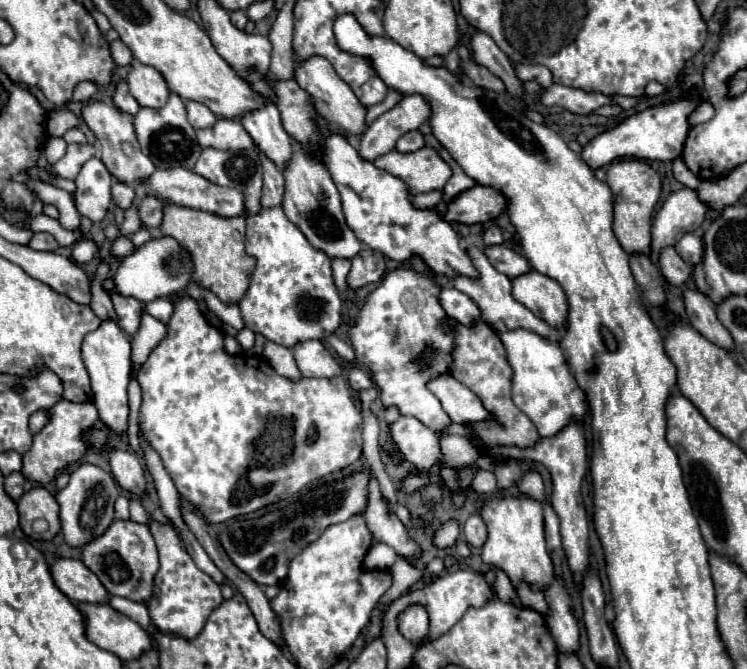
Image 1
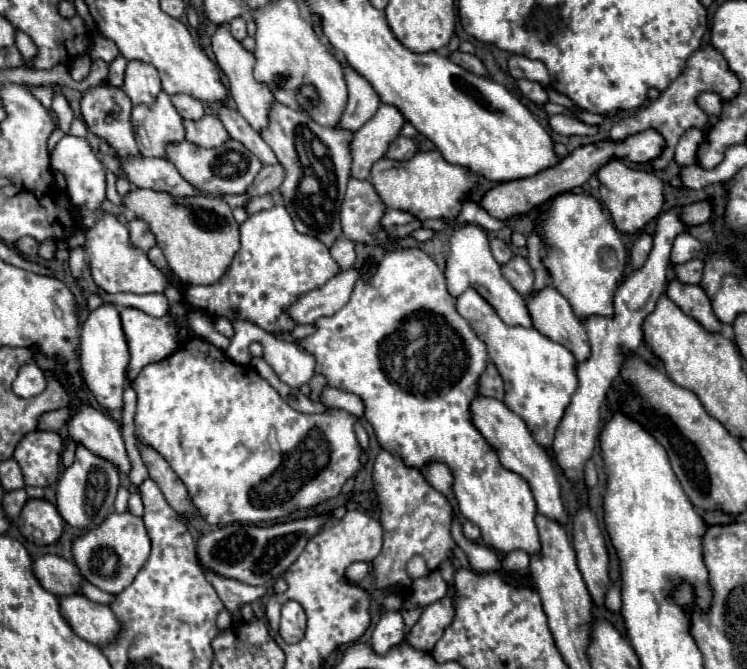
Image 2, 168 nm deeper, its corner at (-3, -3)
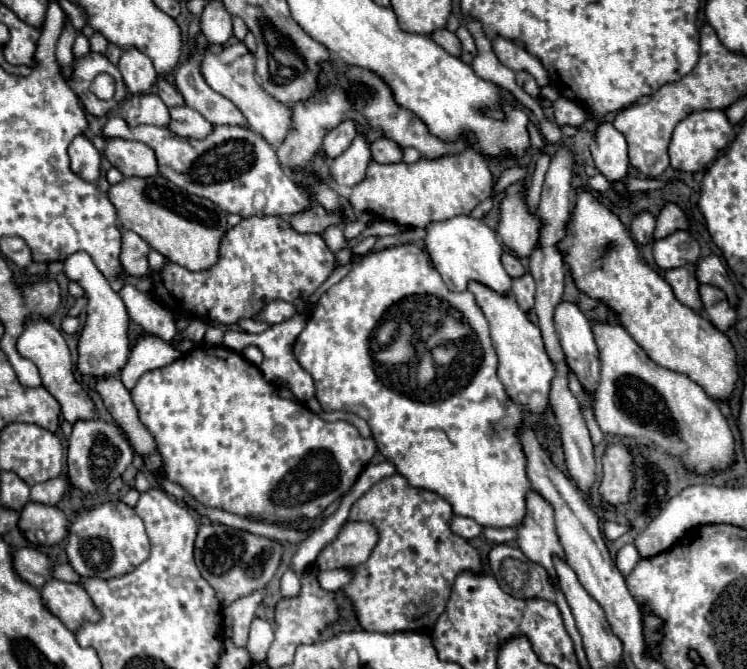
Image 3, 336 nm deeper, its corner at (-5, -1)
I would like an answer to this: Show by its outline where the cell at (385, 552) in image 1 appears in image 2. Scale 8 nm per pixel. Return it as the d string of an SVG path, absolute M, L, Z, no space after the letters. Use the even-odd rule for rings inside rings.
M355 562L355 564L351 564L351 566L347 568L345 578L347 578L349 582L357 584L357 582L361 582L367 574L369 574L369 564L365 564L365 562Z

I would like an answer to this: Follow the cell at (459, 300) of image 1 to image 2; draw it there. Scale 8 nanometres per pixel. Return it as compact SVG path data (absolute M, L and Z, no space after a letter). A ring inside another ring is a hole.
M471 288L457 298L457 312L471 324L477 338L485 342L491 362L501 372L505 382L503 402L525 420L525 424L529 426L529 432L533 434L533 440L539 446L549 448L553 442L555 430L577 390L577 382L579 382L577 360L573 352L563 344L543 336L535 328L503 324L497 312Z

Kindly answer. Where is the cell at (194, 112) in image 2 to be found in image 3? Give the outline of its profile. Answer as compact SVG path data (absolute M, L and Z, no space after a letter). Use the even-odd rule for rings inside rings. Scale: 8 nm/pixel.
M159 76L157 78L157 82L155 82L155 92L157 92L157 96L171 108L171 106L181 106L181 104L185 104L185 100L183 100L183 96L175 90L175 86L173 84L169 84L163 76Z

